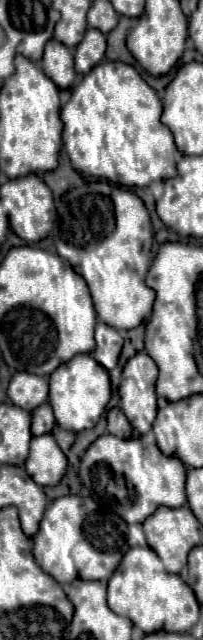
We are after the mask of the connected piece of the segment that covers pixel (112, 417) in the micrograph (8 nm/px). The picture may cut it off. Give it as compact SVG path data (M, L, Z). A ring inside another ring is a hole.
M115 406L115 408L111 408L111 410L107 412L107 428L109 428L111 434L115 434L115 436L119 436L119 438L131 438L131 434L133 434L129 420L127 420L127 416L121 412L119 406Z

